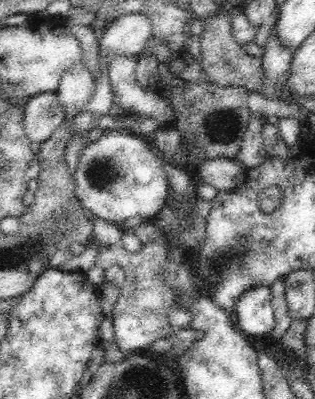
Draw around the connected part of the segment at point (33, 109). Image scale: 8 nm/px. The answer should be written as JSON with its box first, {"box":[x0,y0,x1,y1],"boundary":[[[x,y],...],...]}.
{"box":[24,92,65,143],"boundary":[[[56,92],[38,93],[24,102],[24,130],[28,138],[35,143],[47,141],[65,117]]]}

